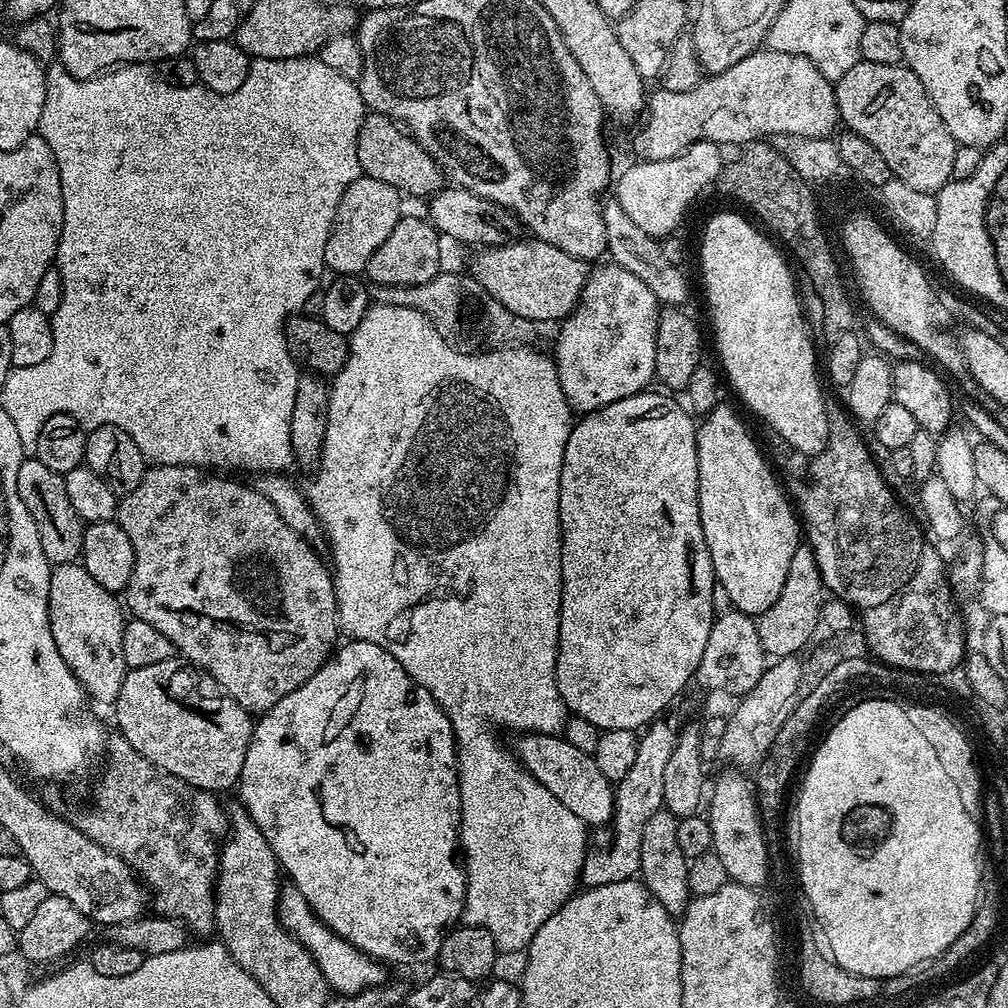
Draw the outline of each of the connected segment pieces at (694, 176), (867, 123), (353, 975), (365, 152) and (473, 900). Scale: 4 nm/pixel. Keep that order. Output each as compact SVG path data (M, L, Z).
M700 140L697 144L691 144L687 152L680 152L669 160L644 160L632 164L620 177L617 175L614 180L614 198L626 210L626 215L642 230L646 235L655 238L668 238L672 232L684 220L684 215L688 212L688 207L696 200L696 195L719 177L722 169L720 162L721 145L712 144L709 140Z
M861 58L835 81L834 87L839 119L843 127L866 138L866 142L870 142L870 146L874 146L882 154L882 158L886 158L886 166L890 166L895 179L906 182L906 186L914 186L914 190L933 194L939 192L952 179L954 154L958 145L950 130L946 130L946 122L942 122L922 82L918 82L918 74L914 74L903 63L883 64Z
M290 882L280 889L280 901L276 903L276 914L280 917L280 926L285 928L308 953L318 962L318 970L326 978L329 989L341 996L353 996L365 990L379 988L385 983L385 965L373 956L367 956L350 942L343 940L334 930L330 930L313 914L311 906L302 898L302 894Z
M380 112L365 115L358 130L358 162L363 175L386 182L401 194L409 192L412 196L428 198L442 187L440 165L401 125Z
M472 748L469 752L461 751L458 756L458 771L460 773L460 831L458 833L458 848L462 853L462 867L464 869L464 879L468 889L464 895L464 915L462 917L465 925L481 928L489 932L494 938L497 949L504 952L523 953L527 949L529 942L538 934L538 926L550 918L560 909L561 904L577 891L580 872L584 869L584 860L590 847L588 841L589 829L578 818L578 814L573 814L542 786L525 770L523 764L511 751L504 748Z

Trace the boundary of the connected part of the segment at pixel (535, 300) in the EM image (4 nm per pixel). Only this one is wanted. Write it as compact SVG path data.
M535 238L527 239L516 240L513 244L503 242L481 247L477 251L480 253L472 260L472 272L476 275L477 282L481 284L481 289L492 295L494 299L497 299L514 314L533 322L539 322L539 320L563 321L565 317L571 315L580 301L584 284L587 282L590 273L589 265L585 261L558 250L558 246L550 246Z

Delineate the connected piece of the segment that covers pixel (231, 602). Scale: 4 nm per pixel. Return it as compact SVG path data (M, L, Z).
M162 464L159 466L152 466L147 469L142 478L142 482L138 482L138 486L134 486L134 490L130 490L125 496L119 501L116 509L116 523L122 526L122 530L126 530L126 538L130 538L130 546L134 546L134 574L130 578L126 589L126 597L128 596L128 604L126 600L126 608L129 613L137 620L142 622L150 622L150 626L154 626L154 630L162 630L162 634L166 634L166 638L170 638L173 649L177 653L180 652L185 656L189 665L195 666L200 669L201 672L207 672L208 675L214 677L214 679L220 683L221 688L228 693L229 696L234 697L243 708L253 714L263 714L268 709L273 708L278 702L282 702L282 698L286 698L286 694L290 694L290 690L298 690L298 686L302 686L306 681L309 680L318 669L324 665L325 660L332 655L334 649L337 647L338 639L338 621L336 618L336 585L334 583L334 576L331 571L320 561L320 556L311 548L309 541L303 536L299 536L298 533L291 528L286 526L286 522L278 514L278 510L274 510L274 506L268 499L263 496L260 492L257 492L255 487L249 486L248 488L244 484L239 484L236 480L227 480L227 475L224 474L213 474L211 471L203 468L197 468L191 464Z

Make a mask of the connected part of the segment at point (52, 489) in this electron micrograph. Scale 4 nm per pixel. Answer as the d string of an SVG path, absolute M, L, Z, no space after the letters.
M25 458L18 466L18 498L22 498L22 506L30 510L30 518L34 518L34 526L38 526L38 538L42 538L42 550L48 563L53 566L77 563L81 559L86 525L78 510L70 506L63 475L42 466L40 460Z

